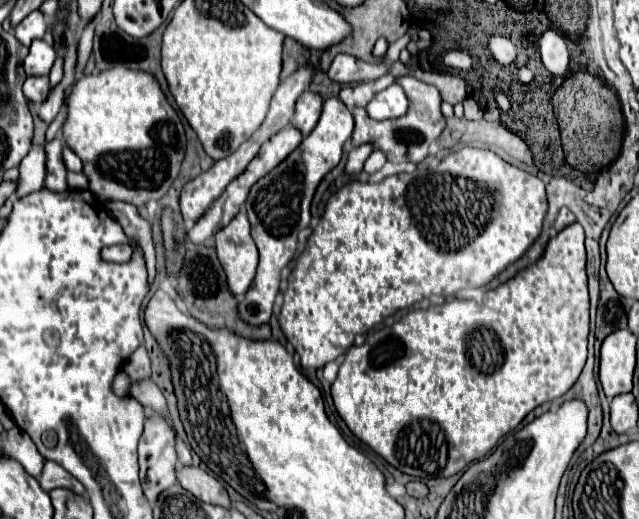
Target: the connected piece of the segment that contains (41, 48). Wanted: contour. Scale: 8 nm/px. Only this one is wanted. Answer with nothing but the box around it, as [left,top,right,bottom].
[23,40,55,76]

